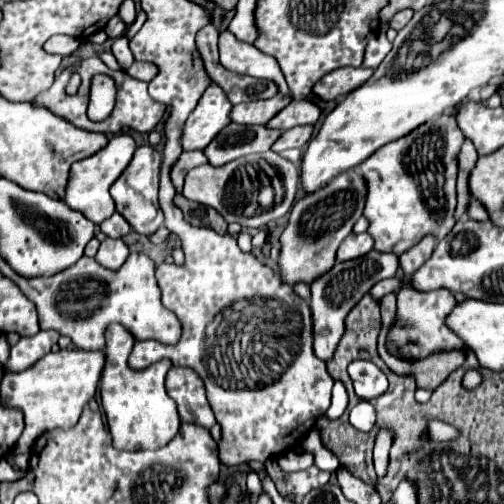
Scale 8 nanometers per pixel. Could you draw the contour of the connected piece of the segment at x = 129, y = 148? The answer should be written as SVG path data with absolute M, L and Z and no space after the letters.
M122 133L122 135L110 137L110 143L104 149L100 149L98 153L94 153L92 157L76 161L70 169L64 203L68 203L68 207L84 213L92 223L100 225L104 219L108 219L114 213L114 201L112 201L108 189L122 175L122 171L128 167L134 151L136 151L134 139L130 135Z

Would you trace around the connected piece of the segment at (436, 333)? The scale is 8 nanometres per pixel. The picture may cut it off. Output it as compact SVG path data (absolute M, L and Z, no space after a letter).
M404 285L398 291L398 321L388 337L388 345L390 351L402 359L410 359L410 361L418 361L424 359L430 353L436 351L444 351L444 349L454 349L454 347L462 347L460 339L448 331L448 327L444 325L446 315L452 311L452 307L456 305L454 295L448 289L436 289L436 291L416 291L410 285Z

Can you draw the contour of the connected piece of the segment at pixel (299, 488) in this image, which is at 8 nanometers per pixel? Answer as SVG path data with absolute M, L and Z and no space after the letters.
M270 458L265 462L266 474L275 483L279 494L284 499L290 495L294 495L296 503L300 503L302 497L310 489L322 487L330 479L328 471L320 471L316 467L310 467L306 471L298 471L298 473L286 473L276 462L277 460L274 458Z

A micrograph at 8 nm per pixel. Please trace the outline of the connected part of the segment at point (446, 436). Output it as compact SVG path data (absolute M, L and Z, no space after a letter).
M432 421L430 423L430 437L434 441L450 441L450 439L456 437L456 429L442 423L442 421Z

